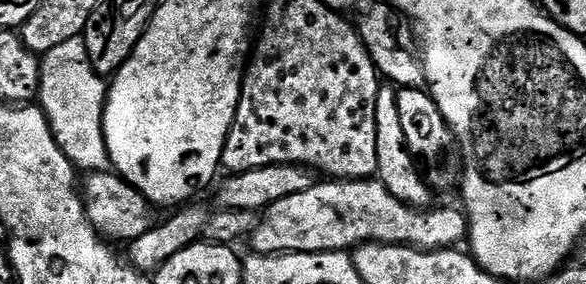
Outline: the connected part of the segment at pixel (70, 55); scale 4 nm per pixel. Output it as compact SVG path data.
M82 37L66 40L53 51L42 54L41 83L37 104L69 160L78 170L107 171L112 168L107 139L103 134L103 112L107 106L108 82L89 63L89 51Z

